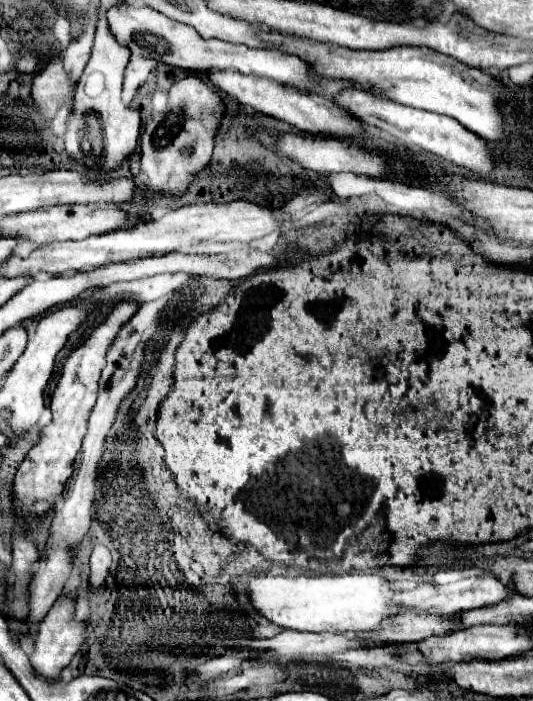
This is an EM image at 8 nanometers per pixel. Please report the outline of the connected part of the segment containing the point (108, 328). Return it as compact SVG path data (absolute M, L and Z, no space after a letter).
M134 301L118 303L110 311L108 319L98 329L94 329L94 333L88 337L88 341L82 347L78 347L76 351L72 351L72 355L66 359L58 387L50 399L52 423L42 429L38 445L30 449L30 453L18 467L18 473L14 479L14 497L16 497L14 509L16 509L18 517L44 515L52 507L56 495L60 495L64 491L64 485L66 485L68 477L72 475L76 453L82 447L90 411L98 397L98 379L106 365L106 359L104 359L106 351L108 351L110 343L116 339L120 325L124 325L136 313L136 309L138 309L138 305Z

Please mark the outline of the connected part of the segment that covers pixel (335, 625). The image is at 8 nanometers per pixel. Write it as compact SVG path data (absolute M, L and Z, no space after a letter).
M262 575L246 587L254 607L272 623L284 629L312 631L312 633L364 633L380 627L386 619L404 611L396 603L396 589L392 581L380 575L300 575L296 579Z

